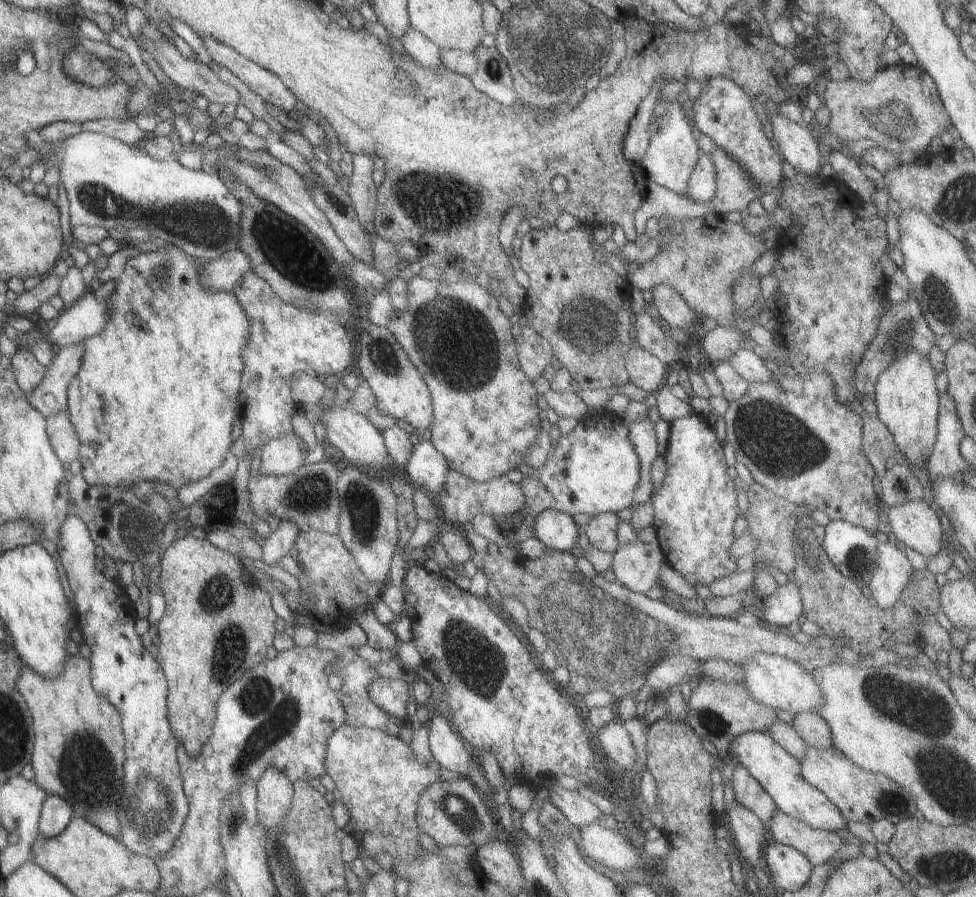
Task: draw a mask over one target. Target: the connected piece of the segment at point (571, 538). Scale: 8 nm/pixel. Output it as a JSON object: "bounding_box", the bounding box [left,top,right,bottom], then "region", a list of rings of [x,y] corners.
{"bounding_box":[533,510,579,552],"region":[[[545,510],[535,518],[533,536],[545,544],[547,550],[569,552],[579,536],[579,524],[573,516],[557,510]]]}

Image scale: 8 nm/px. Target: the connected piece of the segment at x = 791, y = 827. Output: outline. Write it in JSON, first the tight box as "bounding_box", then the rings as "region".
{"bounding_box":[767,812,843,866],"region":[[[783,812],[773,814],[773,818],[767,824],[767,832],[773,836],[777,844],[785,844],[801,852],[813,866],[829,862],[843,844],[837,832],[815,830],[811,826],[803,826],[803,822]]]}

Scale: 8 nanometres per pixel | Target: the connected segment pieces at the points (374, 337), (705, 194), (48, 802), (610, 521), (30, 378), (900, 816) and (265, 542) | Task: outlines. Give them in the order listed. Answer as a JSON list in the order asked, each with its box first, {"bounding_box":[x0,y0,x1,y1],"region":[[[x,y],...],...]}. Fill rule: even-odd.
[{"bounding_box":[357,324,433,432],"region":[[[367,324],[367,326],[359,328],[357,370],[359,370],[359,376],[363,378],[363,382],[367,382],[367,386],[371,388],[371,392],[377,400],[375,406],[383,414],[389,414],[395,420],[403,420],[411,428],[419,428],[419,432],[429,428],[431,418],[433,418],[429,388],[423,382],[417,368],[411,364],[405,350],[401,346],[397,346],[395,336],[385,326]]]},{"bounding_box":[685,152,715,204],"region":[[[699,152],[697,164],[687,180],[685,196],[697,204],[705,204],[715,196],[715,168],[707,154]]]},{"bounding_box":[39,794,73,838],"region":[[[47,794],[39,812],[39,836],[53,838],[61,834],[71,818],[73,818],[71,804],[61,796]]]},{"bounding_box":[583,514,621,554],"region":[[[615,514],[593,516],[587,522],[587,526],[583,526],[589,538],[589,546],[595,546],[597,550],[613,554],[621,546],[617,540],[617,526],[619,526],[619,518]]]},{"bounding_box":[11,350,47,396],"region":[[[17,350],[17,354],[11,358],[11,366],[19,390],[27,396],[37,390],[39,382],[47,372],[47,368],[41,366],[41,362],[37,362],[37,358],[27,350]]]},{"bounding_box":[799,746,917,824],"region":[[[807,746],[805,758],[799,760],[799,772],[809,786],[815,786],[819,792],[825,794],[825,798],[829,798],[829,802],[833,802],[833,806],[837,806],[837,810],[841,810],[847,822],[853,820],[861,824],[873,824],[877,820],[889,820],[897,824],[901,820],[917,816],[915,802],[903,786],[889,780],[885,774],[875,774],[859,768],[857,764],[847,760],[835,746],[829,746],[825,750]]]},{"bounding_box":[261,520,299,566],"region":[[[279,520],[277,528],[273,528],[269,536],[261,540],[261,548],[263,548],[261,560],[269,566],[277,566],[293,548],[297,536],[299,536],[299,528],[295,522]]]}]

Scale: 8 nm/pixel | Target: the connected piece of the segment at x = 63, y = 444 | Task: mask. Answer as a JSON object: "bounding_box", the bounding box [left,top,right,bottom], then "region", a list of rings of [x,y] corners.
{"bounding_box":[47,410,79,464],"region":[[[67,410],[49,416],[47,418],[47,438],[49,438],[49,446],[53,450],[53,454],[57,456],[57,460],[61,460],[63,464],[71,464],[73,460],[79,458],[79,436],[69,420]]]}

